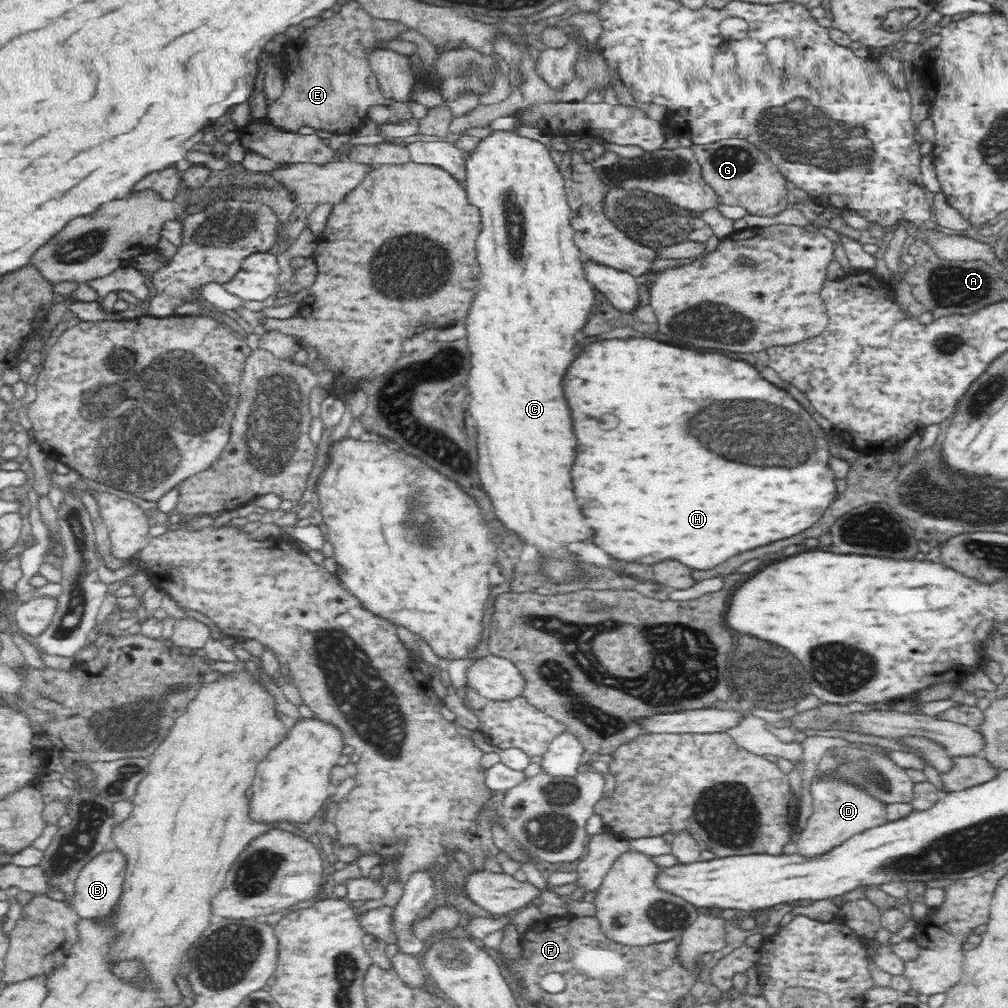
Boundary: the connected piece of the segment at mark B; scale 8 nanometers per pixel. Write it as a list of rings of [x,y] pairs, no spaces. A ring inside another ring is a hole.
[[[117,847],[102,850],[90,862],[86,862],[78,872],[74,884],[74,889],[76,889],[72,902],[74,912],[81,918],[106,916],[120,898],[126,865],[126,855]]]

